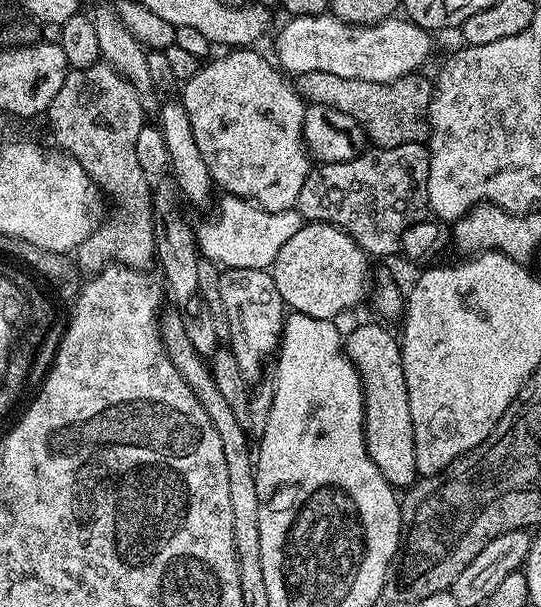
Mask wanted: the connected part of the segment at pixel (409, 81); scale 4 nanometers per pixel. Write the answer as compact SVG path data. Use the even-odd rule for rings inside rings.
M304 74L297 77L298 93L307 104L332 106L360 122L366 139L375 148L395 148L421 144L430 135L430 103L434 84L423 74L401 76L392 82L364 82L356 78L336 78L336 74Z

